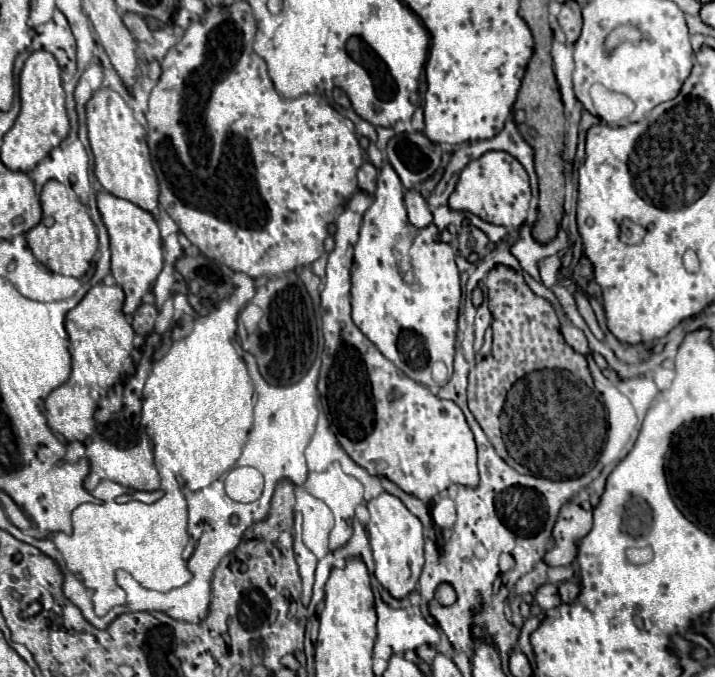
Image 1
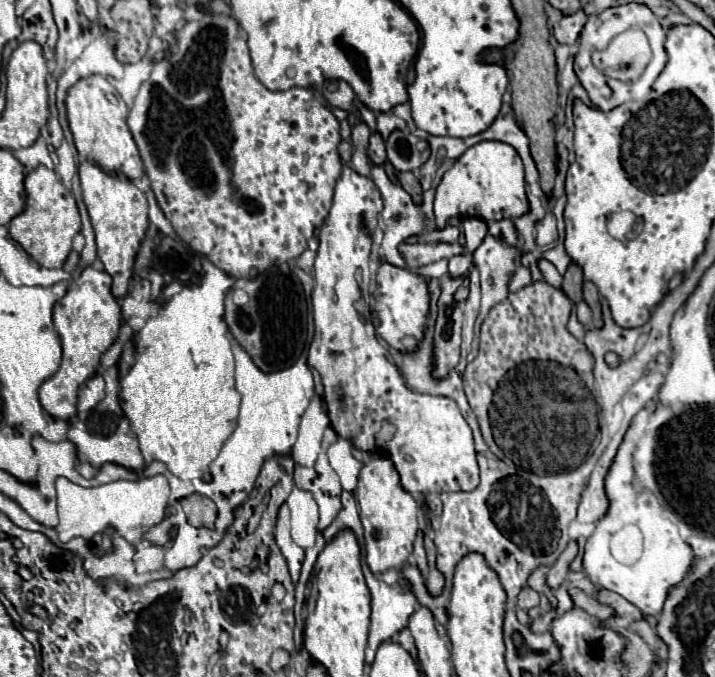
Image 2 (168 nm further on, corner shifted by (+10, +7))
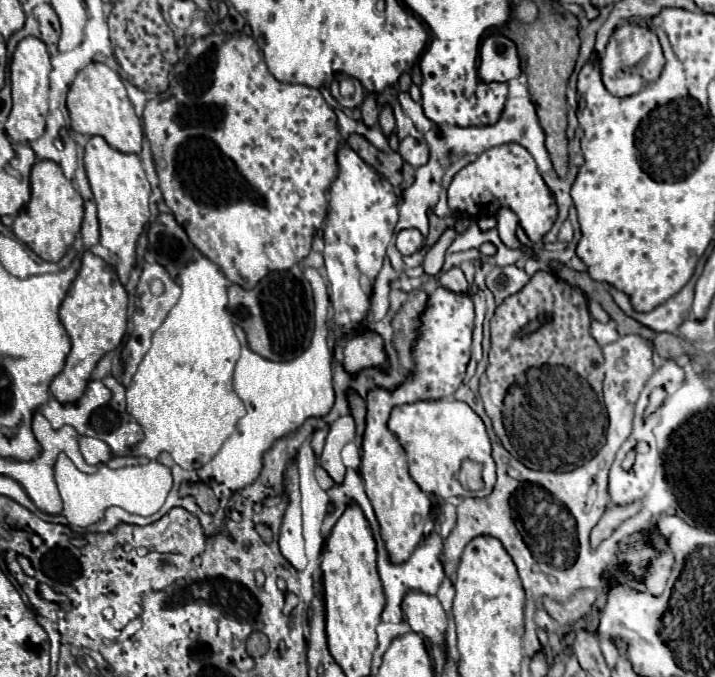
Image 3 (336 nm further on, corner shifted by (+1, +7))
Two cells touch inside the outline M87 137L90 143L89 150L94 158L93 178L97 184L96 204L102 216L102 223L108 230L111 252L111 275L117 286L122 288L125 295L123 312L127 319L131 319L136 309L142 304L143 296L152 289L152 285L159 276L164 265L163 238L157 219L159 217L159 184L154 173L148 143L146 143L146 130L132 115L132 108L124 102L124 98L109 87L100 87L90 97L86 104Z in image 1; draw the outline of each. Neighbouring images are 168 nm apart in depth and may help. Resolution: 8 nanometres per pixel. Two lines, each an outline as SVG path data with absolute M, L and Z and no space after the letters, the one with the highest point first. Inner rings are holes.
M100 87L86 104L87 137L89 150L94 158L93 178L99 188L133 202L143 210L159 217L159 184L154 173L146 130L132 115L132 108L124 98L109 87Z
M96 189L96 204L102 216L102 223L108 230L111 252L111 275L125 295L123 312L131 319L142 304L143 296L152 289L164 265L163 238L157 219L151 212L143 210L133 202L118 198L104 189Z

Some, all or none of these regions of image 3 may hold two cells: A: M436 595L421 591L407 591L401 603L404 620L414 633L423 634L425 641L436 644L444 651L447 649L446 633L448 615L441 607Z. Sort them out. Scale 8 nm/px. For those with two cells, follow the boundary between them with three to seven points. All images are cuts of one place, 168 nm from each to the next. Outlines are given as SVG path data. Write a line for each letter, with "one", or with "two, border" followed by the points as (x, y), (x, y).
A: one

